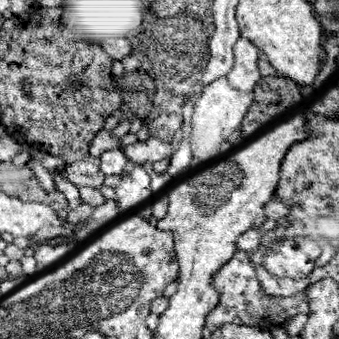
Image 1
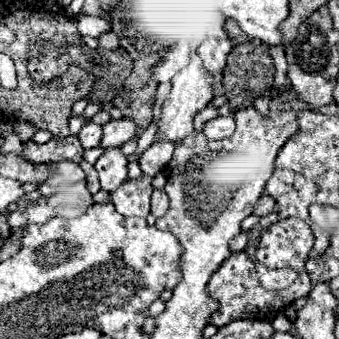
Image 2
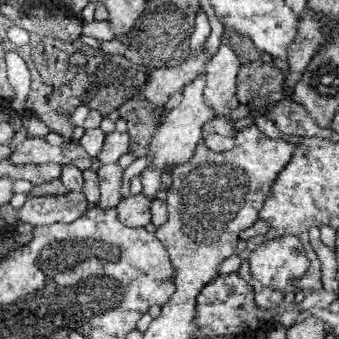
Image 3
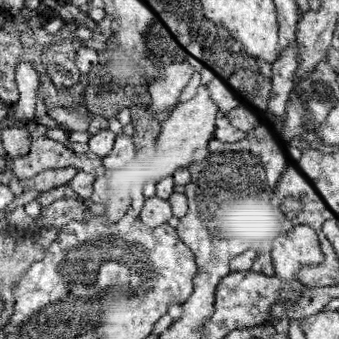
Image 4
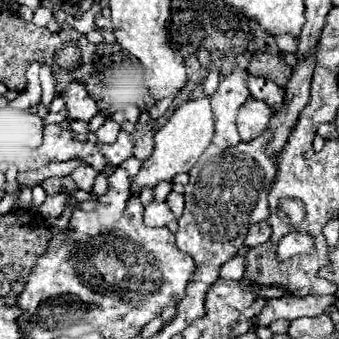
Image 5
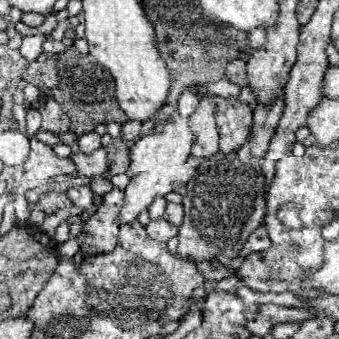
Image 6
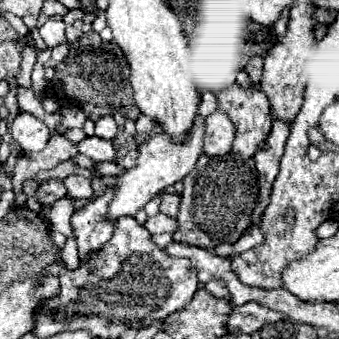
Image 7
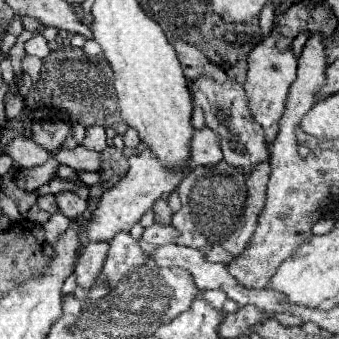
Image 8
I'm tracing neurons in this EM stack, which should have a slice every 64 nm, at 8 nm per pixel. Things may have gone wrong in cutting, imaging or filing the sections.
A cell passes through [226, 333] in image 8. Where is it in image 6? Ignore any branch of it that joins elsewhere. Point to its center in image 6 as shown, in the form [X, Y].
[268, 315]

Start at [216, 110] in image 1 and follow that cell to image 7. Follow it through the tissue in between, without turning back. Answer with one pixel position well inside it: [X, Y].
[160, 162]

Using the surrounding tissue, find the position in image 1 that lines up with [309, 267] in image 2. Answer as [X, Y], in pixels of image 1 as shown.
[312, 280]

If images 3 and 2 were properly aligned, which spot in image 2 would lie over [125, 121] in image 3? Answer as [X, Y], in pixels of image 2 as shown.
[117, 114]

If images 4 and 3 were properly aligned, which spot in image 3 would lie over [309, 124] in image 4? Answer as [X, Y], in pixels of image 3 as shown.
[315, 115]

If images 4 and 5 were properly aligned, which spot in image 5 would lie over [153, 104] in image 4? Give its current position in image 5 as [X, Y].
[160, 100]

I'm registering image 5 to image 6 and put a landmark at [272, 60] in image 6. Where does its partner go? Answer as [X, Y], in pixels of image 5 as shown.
[294, 55]

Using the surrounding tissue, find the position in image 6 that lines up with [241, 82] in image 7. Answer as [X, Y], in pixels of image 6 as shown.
[221, 86]

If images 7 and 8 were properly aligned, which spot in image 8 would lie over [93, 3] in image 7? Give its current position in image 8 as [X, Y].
[76, 16]

